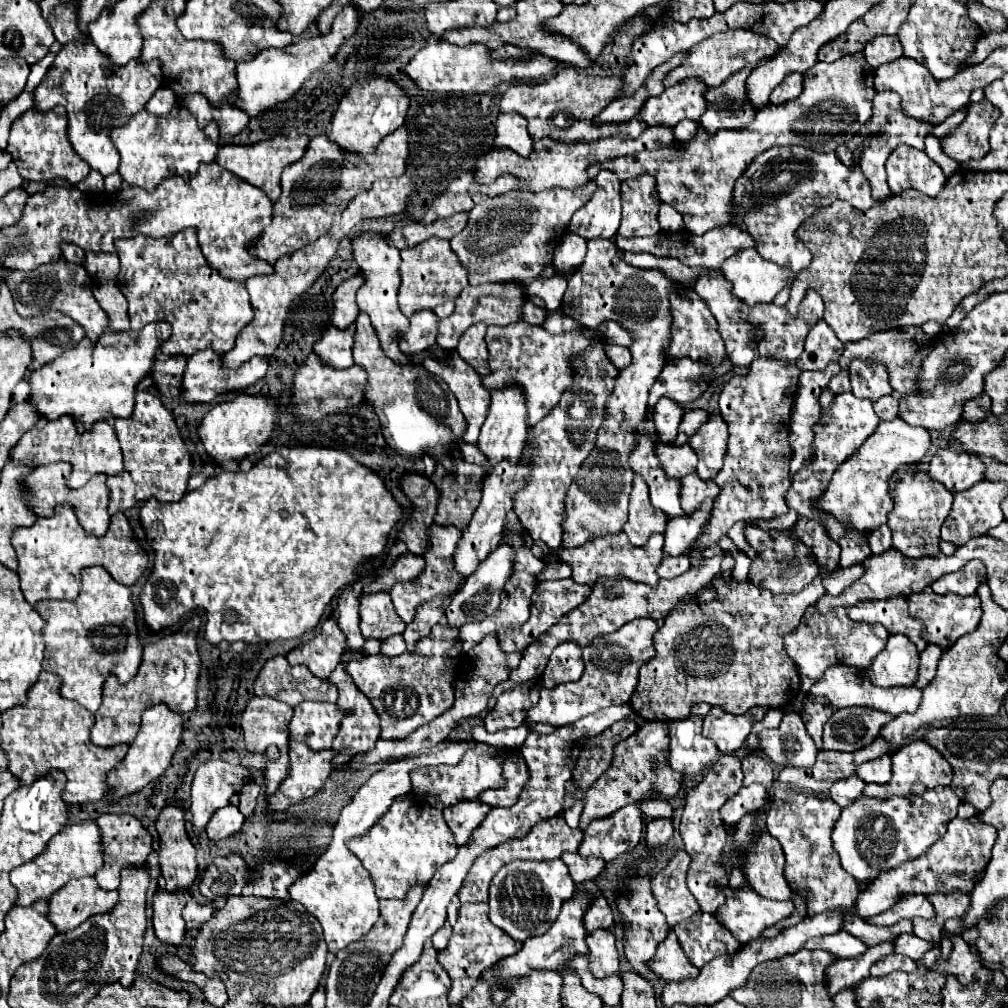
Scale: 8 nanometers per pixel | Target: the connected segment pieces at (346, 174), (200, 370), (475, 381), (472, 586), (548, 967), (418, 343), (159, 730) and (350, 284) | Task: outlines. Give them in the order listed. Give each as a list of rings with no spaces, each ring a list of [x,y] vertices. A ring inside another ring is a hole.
[[[406,125],[384,137],[374,153],[358,155],[344,151],[336,143],[330,143],[326,135],[316,135],[304,157],[296,163],[290,163],[282,171],[282,195],[274,203],[274,219],[266,227],[264,235],[260,235],[260,243],[256,243],[256,257],[276,263],[282,255],[290,255],[292,251],[316,241],[334,221],[342,215],[344,207],[356,197],[356,191],[368,189],[376,175],[384,175],[384,171],[400,171],[406,173],[408,161],[408,129]]]
[[[212,347],[194,353],[188,359],[188,367],[184,371],[184,379],[182,379],[182,389],[184,389],[184,397],[188,403],[210,403],[218,393],[226,393],[226,391],[240,391],[246,389],[250,385],[254,385],[258,379],[262,379],[268,371],[268,357],[252,357],[248,363],[242,363],[238,369],[228,369],[224,367],[222,355],[216,353]]]
[[[434,345],[430,351],[440,351],[440,355],[444,353],[444,359],[450,359],[446,365],[436,363],[432,359],[428,359],[428,363],[422,363],[422,365],[428,371],[434,371],[440,379],[444,379],[448,383],[448,387],[456,395],[460,411],[464,413],[466,423],[468,423],[466,433],[464,433],[464,441],[476,445],[478,435],[480,435],[480,427],[484,425],[484,419],[488,415],[490,391],[484,387],[482,377],[476,375],[476,371],[472,367],[468,367],[468,363],[464,363],[456,355],[456,351],[444,351],[438,345]]]
[[[504,541],[476,567],[476,571],[464,581],[460,591],[456,591],[456,595],[452,595],[450,605],[446,609],[448,623],[452,627],[462,627],[464,623],[482,621],[482,619],[494,615],[500,609],[500,597],[502,597],[504,585],[508,583],[512,573],[514,573],[514,547]]]
[[[576,891],[574,897],[570,897],[568,901],[562,903],[562,911],[560,911],[558,919],[550,925],[550,929],[544,935],[526,939],[524,945],[522,945],[522,949],[518,953],[500,959],[498,963],[494,963],[492,967],[488,967],[482,973],[482,977],[490,983],[492,1003],[502,1005],[508,999],[510,989],[506,987],[504,981],[508,981],[512,977],[526,977],[530,971],[562,971],[564,965],[570,963],[570,961],[574,961],[576,955],[588,957],[588,945],[586,945],[588,929],[584,925],[584,915],[592,907],[592,901],[594,901],[594,893],[590,893],[590,891]]]
[[[416,311],[410,319],[408,333],[400,339],[400,349],[408,353],[420,353],[436,343],[438,317],[434,311]]]
[[[158,703],[158,705],[148,707],[144,711],[144,715],[142,715],[140,731],[138,731],[136,739],[130,743],[130,749],[128,749],[126,757],[108,775],[108,783],[114,787],[114,791],[110,795],[106,795],[104,799],[110,799],[110,801],[120,799],[120,797],[124,797],[128,793],[140,791],[144,785],[148,785],[150,781],[160,777],[168,769],[168,765],[172,761],[172,755],[176,753],[176,749],[180,745],[182,731],[184,731],[182,715],[172,711],[166,703]]]
[[[356,275],[348,281],[344,281],[336,293],[334,293],[334,311],[332,311],[332,323],[340,329],[346,329],[350,327],[360,309],[358,309],[358,303],[356,303],[356,293],[358,289],[364,285],[364,277],[362,275]]]

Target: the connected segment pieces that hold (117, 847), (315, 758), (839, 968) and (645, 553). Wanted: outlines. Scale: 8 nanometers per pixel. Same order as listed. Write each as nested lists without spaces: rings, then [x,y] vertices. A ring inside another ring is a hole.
[[[104,813],[98,817],[98,827],[104,835],[104,865],[96,871],[96,881],[104,889],[118,889],[120,871],[128,865],[140,865],[146,861],[152,845],[152,835],[142,825],[142,821],[130,813]]]
[[[290,741],[290,775],[284,785],[268,799],[268,811],[286,811],[294,803],[314,797],[332,773],[330,761],[320,753],[304,747],[304,743]]]
[[[880,943],[876,947],[870,947],[864,955],[854,957],[854,959],[838,959],[836,963],[832,963],[832,967],[828,969],[828,991],[832,991],[836,995],[836,991],[842,991],[844,987],[852,987],[864,979],[870,977],[870,967],[886,957],[894,953],[894,943]]]
[[[616,533],[616,535],[588,539],[588,543],[574,547],[572,551],[560,551],[560,557],[572,567],[572,579],[576,583],[594,585],[594,581],[598,581],[602,577],[612,577],[612,579],[626,577],[626,579],[640,581],[640,583],[646,583],[650,587],[656,587],[656,583],[660,581],[656,567],[662,561],[662,545],[664,545],[662,535],[652,535],[646,545],[634,547],[628,541],[626,533]]]

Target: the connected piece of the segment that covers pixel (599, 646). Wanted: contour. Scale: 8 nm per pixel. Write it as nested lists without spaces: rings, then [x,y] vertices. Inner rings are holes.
[[[636,619],[626,623],[622,629],[596,637],[588,647],[584,647],[582,657],[586,663],[586,671],[580,681],[556,685],[554,689],[542,689],[538,705],[528,711],[528,723],[548,723],[560,727],[564,723],[578,721],[590,713],[606,709],[610,705],[628,703],[632,691],[638,683],[640,667],[652,659],[654,645],[652,635],[658,625],[652,619]]]

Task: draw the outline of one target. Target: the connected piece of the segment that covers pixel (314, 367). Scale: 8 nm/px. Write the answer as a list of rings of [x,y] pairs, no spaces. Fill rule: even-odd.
[[[310,355],[306,363],[296,371],[294,375],[294,413],[300,415],[302,421],[320,421],[322,417],[330,413],[338,413],[346,407],[358,405],[364,401],[364,389],[366,389],[366,373],[364,367],[352,365],[348,369],[336,369],[332,365],[320,363],[320,357]]]

